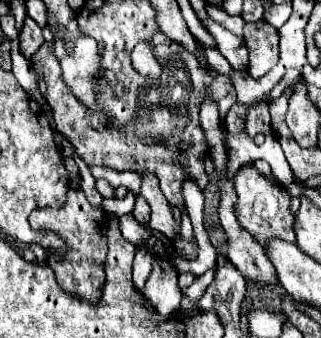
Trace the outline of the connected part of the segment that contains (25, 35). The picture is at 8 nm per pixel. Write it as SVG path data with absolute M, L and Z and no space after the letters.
M27 16L25 26L23 26L21 32L19 32L19 50L21 50L21 54L29 60L43 42L45 42L45 40L43 40L41 26Z

